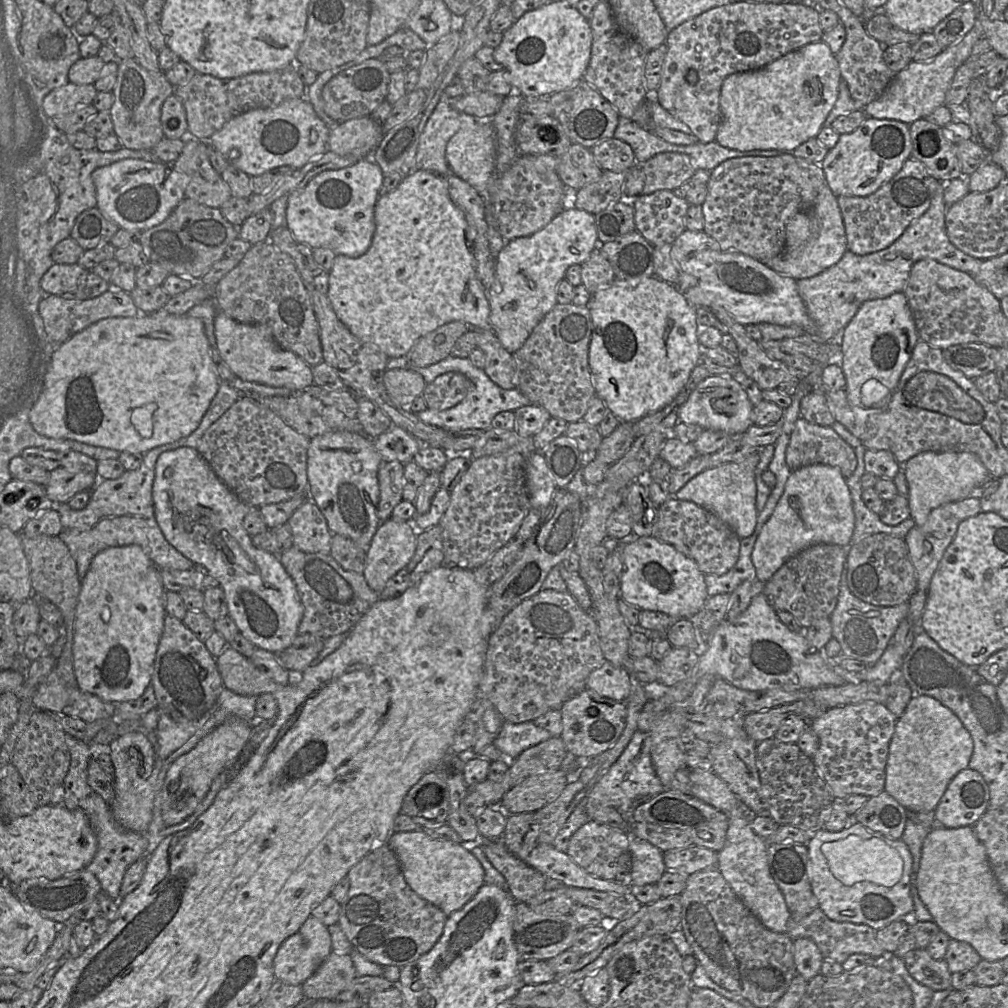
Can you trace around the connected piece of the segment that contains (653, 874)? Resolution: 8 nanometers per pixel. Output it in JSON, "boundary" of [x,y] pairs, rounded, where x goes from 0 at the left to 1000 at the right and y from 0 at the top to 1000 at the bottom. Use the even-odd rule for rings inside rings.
{"boundary":[[[626,829],[624,844],[627,878],[651,877],[661,864],[658,845],[644,835]]]}

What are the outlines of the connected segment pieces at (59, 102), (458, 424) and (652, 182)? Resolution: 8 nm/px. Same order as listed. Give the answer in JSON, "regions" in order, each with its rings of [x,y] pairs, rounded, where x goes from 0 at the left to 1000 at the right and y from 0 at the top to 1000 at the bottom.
{"regions":[[[[68,81],[49,91],[44,97],[43,107],[49,116],[63,115],[90,103],[96,91],[93,83]]],[[[446,352],[435,360],[410,366],[420,373],[423,381],[429,380],[435,373],[443,369],[456,369],[469,380],[469,384],[462,394],[450,404],[439,408],[423,405],[421,408],[413,410],[420,420],[436,424],[443,429],[454,430],[463,426],[482,428],[487,424],[487,420],[494,410],[500,408],[510,409],[517,404],[527,401],[526,397],[515,386],[502,387],[492,382],[479,366],[472,365],[464,355],[455,355]]],[[[657,151],[649,154],[636,164],[640,173],[637,192],[653,188],[666,188],[684,181],[690,168],[685,156],[673,151]]]]}

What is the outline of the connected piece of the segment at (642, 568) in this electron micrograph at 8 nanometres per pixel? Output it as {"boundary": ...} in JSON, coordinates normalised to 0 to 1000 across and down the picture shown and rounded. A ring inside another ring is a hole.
{"boundary":[[[626,528],[614,537],[621,539],[614,591],[620,597],[636,606],[654,606],[672,614],[685,614],[697,602],[703,592],[699,569],[688,555],[648,531],[632,533]]]}

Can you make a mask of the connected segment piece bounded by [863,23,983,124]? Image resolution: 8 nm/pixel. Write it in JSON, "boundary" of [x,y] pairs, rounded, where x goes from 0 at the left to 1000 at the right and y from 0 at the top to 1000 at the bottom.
{"boundary":[[[970,23],[953,40],[937,48],[923,61],[904,61],[890,72],[877,91],[856,109],[861,116],[892,119],[904,123],[918,117],[930,106],[937,104],[938,92],[948,69],[960,59],[966,44],[974,38]]]}

